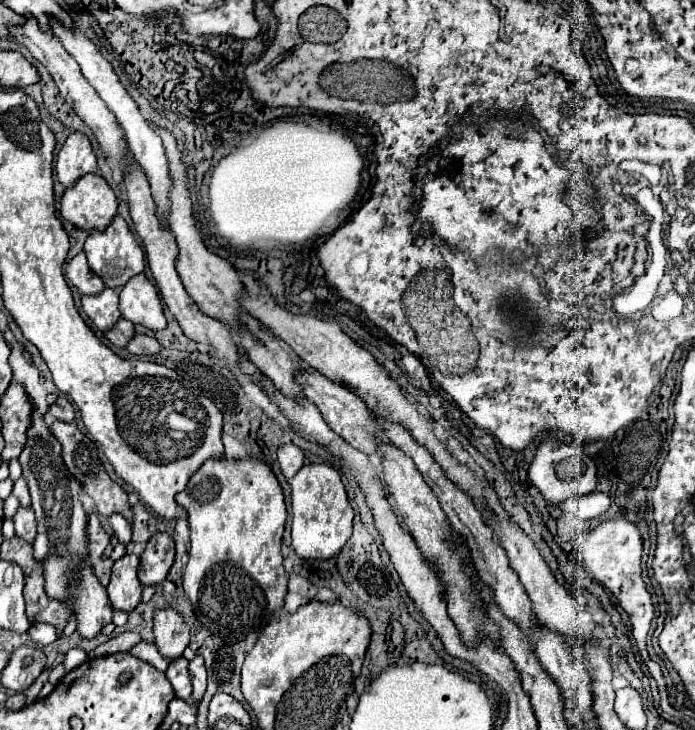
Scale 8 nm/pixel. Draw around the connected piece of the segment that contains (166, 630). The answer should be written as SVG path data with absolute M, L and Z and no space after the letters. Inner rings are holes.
M162 608L154 612L154 636L156 646L164 658L182 656L190 642L190 628L174 608Z

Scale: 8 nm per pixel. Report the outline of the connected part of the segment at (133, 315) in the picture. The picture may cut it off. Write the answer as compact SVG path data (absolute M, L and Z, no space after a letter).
M144 274L130 278L130 282L120 290L120 312L132 324L142 324L150 330L166 328L158 290Z

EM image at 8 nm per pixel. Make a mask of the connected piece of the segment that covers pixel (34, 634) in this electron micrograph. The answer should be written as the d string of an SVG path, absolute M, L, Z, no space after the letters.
M32 624L28 634L38 646L52 644L52 642L56 642L62 636L62 632L58 632L58 628L52 626L52 624Z

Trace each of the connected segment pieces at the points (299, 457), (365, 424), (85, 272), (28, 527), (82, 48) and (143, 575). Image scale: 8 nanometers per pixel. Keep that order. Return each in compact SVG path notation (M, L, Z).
M286 444L278 450L278 462L280 462L282 474L286 476L286 480L290 480L304 464L304 452L294 444Z
M302 368L294 380L300 384L304 396L314 402L322 414L322 418L326 420L326 424L336 432L340 434L346 442L350 442L350 446L366 452L366 454L374 454L374 440L378 440L378 426L374 426L374 422L370 422L370 410L368 406L364 404L364 400L360 400L356 394L352 394L350 390L346 390L346 386L338 384L338 382L332 382L328 380L326 376L318 374L316 370L312 368Z
M80 252L72 258L72 262L68 262L68 268L66 268L66 276L70 280L70 284L74 284L78 288L80 294L98 294L104 290L104 282L102 278L98 278L88 262L86 262L86 254Z
M20 506L18 512L14 514L14 526L16 526L16 534L20 538L24 538L26 542L34 542L34 538L36 538L36 516L34 516L32 508Z
M50 20L50 26L52 26L52 32L60 38L62 46L68 50L68 54L80 64L80 70L82 70L82 76L92 84L92 88L98 92L98 96L104 100L104 104L114 112L114 116L118 118L120 126L124 128L126 132L126 140L128 140L128 146L130 150L134 152L134 156L138 158L140 166L144 168L148 180L150 180L150 186L152 186L152 194L156 198L156 204L158 204L158 216L168 220L168 206L170 206L170 198L168 198L168 184L170 184L170 176L168 176L168 170L166 170L166 156L162 152L162 140L158 138L156 130L150 128L150 124L144 120L144 116L140 114L136 102L128 96L126 88L120 84L112 64L102 56L102 52L96 48L96 44L86 38L78 28L64 28L60 22L56 20Z
M154 534L140 556L138 578L144 586L156 586L166 580L174 562L174 540L170 534Z

